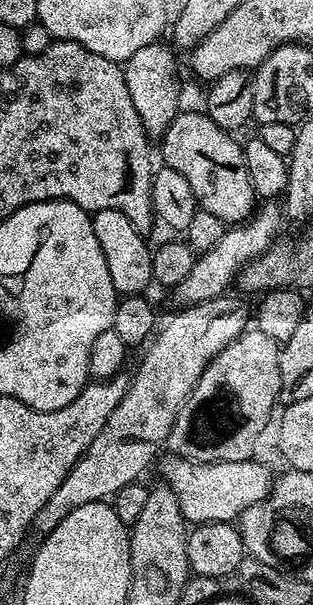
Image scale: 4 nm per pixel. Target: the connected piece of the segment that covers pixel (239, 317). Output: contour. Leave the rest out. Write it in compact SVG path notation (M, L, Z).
M224 294L212 300L194 304L191 308L176 311L175 317L164 328L162 325L154 333L153 339L147 346L149 347L147 353L144 354L143 361L135 372L135 377L133 375L130 377L125 398L121 398L121 406L113 410L113 414L109 416L109 422L105 422L101 434L93 438L89 450L85 450L85 454L75 463L73 470L69 470L65 482L61 482L61 486L53 490L53 498L49 498L49 502L45 502L41 510L37 510L34 531L39 531L39 534L52 532L57 522L61 522L61 518L65 518L65 514L69 514L77 506L85 506L94 500L110 501L117 494L117 490L121 490L121 486L134 484L142 477L139 475L150 466L155 451L166 445L169 434L173 430L173 422L181 406L185 406L193 386L197 386L199 375L207 369L213 357L225 346L229 346L229 342L233 342L240 334L248 331L249 308L247 312L246 302L231 295Z

